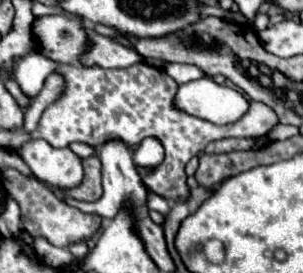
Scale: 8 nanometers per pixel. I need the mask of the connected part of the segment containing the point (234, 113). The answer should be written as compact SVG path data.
M211 77L181 85L175 105L177 109L185 109L189 115L207 119L215 125L235 123L249 109L249 101L243 93L225 85L217 85Z

